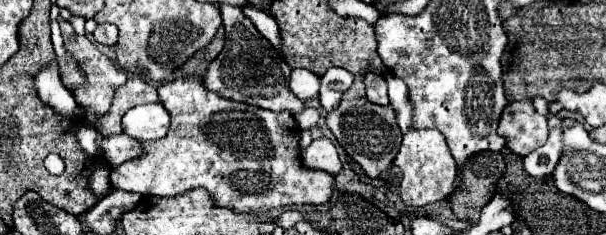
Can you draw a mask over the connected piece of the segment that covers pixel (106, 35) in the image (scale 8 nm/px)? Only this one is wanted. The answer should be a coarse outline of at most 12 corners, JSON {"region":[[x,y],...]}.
{"region":[[99,24],[93,38],[99,44],[113,46],[119,28],[115,24]]}

